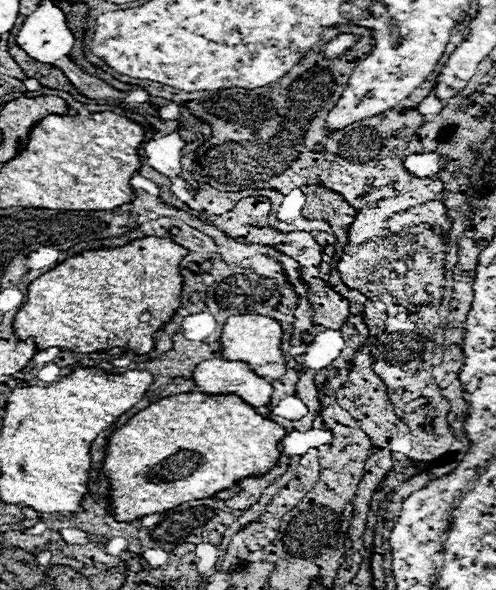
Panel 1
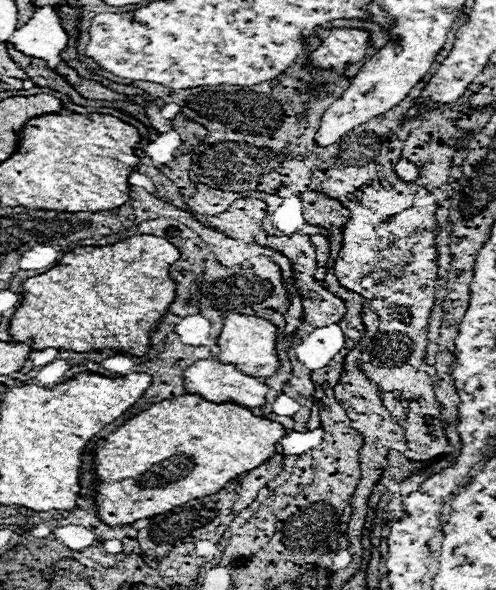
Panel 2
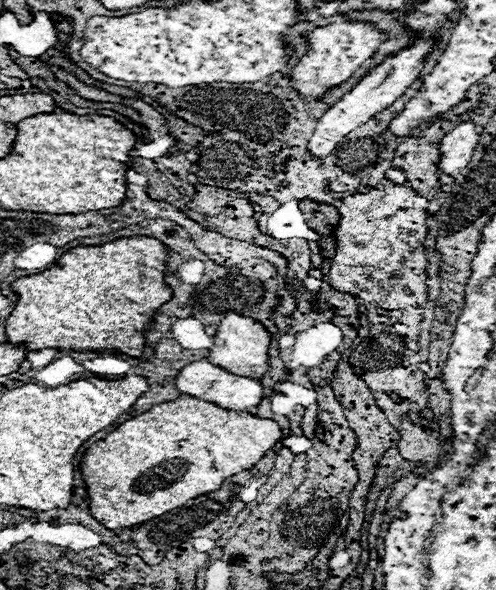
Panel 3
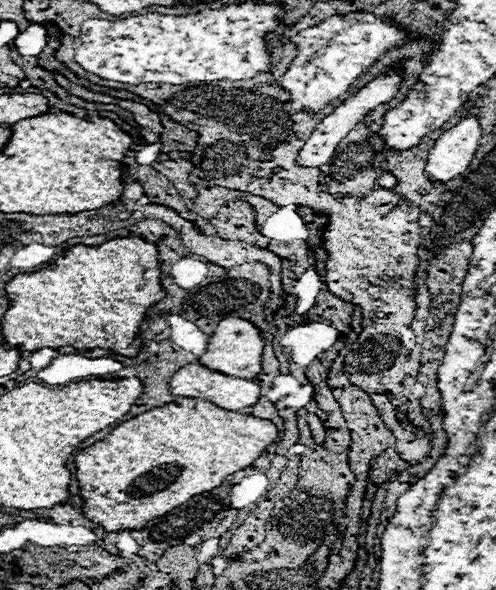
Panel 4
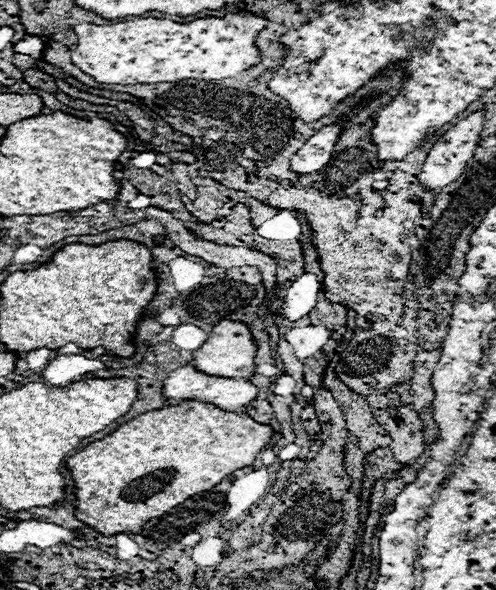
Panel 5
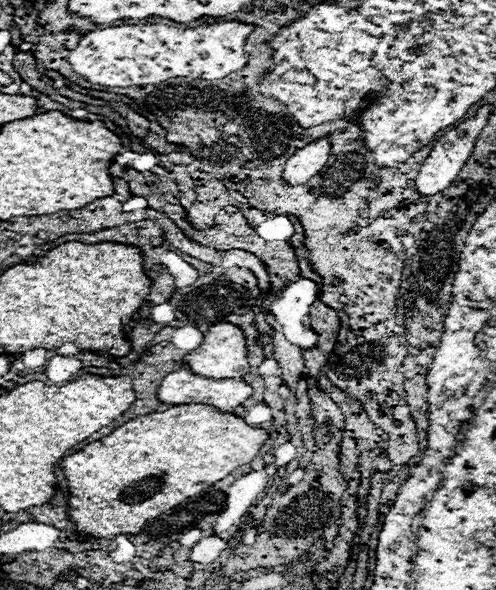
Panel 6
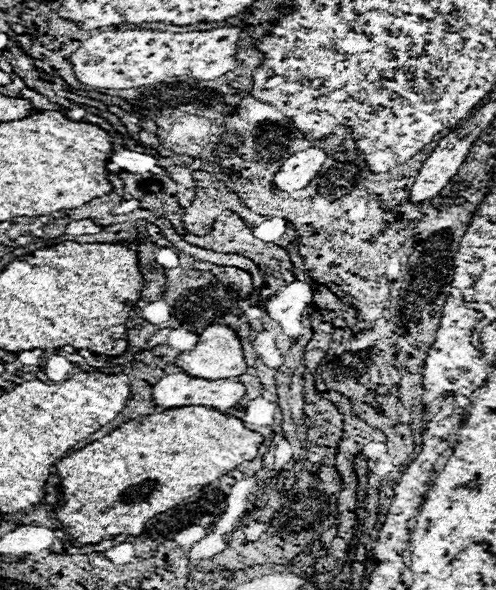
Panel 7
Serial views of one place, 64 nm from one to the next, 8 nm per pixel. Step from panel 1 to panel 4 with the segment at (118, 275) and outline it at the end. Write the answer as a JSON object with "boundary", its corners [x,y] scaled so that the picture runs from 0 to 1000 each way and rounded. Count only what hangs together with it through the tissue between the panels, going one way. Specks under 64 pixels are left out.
{"boundary":[[[270,400],[230,403],[202,417],[145,417],[97,454],[28,468],[12,481],[12,498],[20,505],[20,522],[4,539],[4,569],[12,583],[40,586],[40,593],[56,597],[81,590],[113,593],[125,586],[149,586],[153,593],[214,590],[258,607],[270,607],[282,597],[282,549],[294,542],[294,525],[335,502],[327,488],[319,417]]]}

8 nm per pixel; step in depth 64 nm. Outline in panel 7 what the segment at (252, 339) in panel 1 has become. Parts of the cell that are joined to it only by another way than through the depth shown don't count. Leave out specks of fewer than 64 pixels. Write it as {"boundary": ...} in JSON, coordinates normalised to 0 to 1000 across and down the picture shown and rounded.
{"boundary":[[[427,549],[427,553],[419,553],[419,556],[403,566],[399,583],[395,583],[387,593],[367,597],[367,600],[359,603],[359,610],[355,610],[355,617],[359,617],[371,631],[379,631],[383,637],[399,637],[399,641],[411,641],[411,644],[480,641],[480,637],[488,637],[488,634],[500,627],[480,563],[468,559],[464,553],[452,553],[452,549]]]}

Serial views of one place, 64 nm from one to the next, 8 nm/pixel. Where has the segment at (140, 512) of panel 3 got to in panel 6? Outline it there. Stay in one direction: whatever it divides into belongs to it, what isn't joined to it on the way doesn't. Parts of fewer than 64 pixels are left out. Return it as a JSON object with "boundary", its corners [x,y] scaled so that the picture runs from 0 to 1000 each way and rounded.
{"boundary":[[[359,685],[331,698],[274,705],[226,736],[169,756],[161,766],[133,773],[121,783],[141,824],[137,875],[149,885],[149,895],[169,908],[230,912],[238,905],[282,905],[302,878],[315,878],[339,861],[423,827],[480,790],[504,786],[536,746],[540,732],[532,725],[512,725],[484,705],[419,685]]]}

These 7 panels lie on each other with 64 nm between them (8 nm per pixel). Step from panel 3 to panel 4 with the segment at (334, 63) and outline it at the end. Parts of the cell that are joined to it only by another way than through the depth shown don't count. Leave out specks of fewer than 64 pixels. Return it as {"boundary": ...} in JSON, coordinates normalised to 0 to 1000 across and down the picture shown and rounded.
{"boundary":[[[714,20],[698,27],[669,27],[657,37],[609,51],[585,64],[601,78],[601,95],[577,119],[560,142],[605,169],[613,186],[649,186],[661,173],[681,166],[730,125],[734,115],[762,105],[786,78],[810,78],[819,58],[794,37],[770,37],[746,20]]]}

